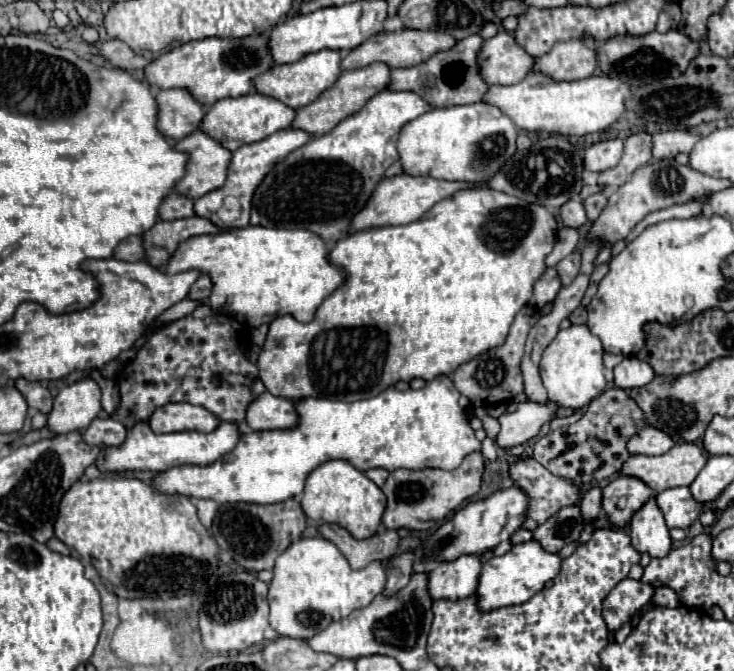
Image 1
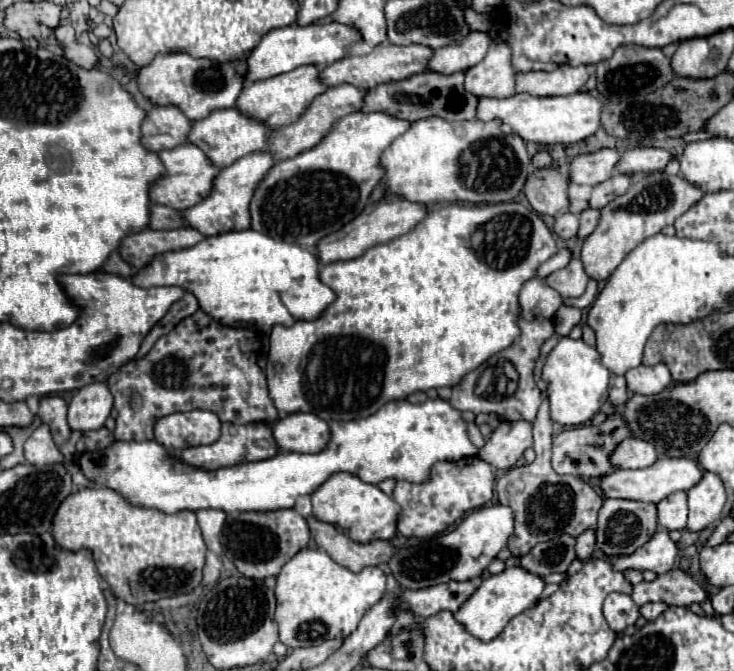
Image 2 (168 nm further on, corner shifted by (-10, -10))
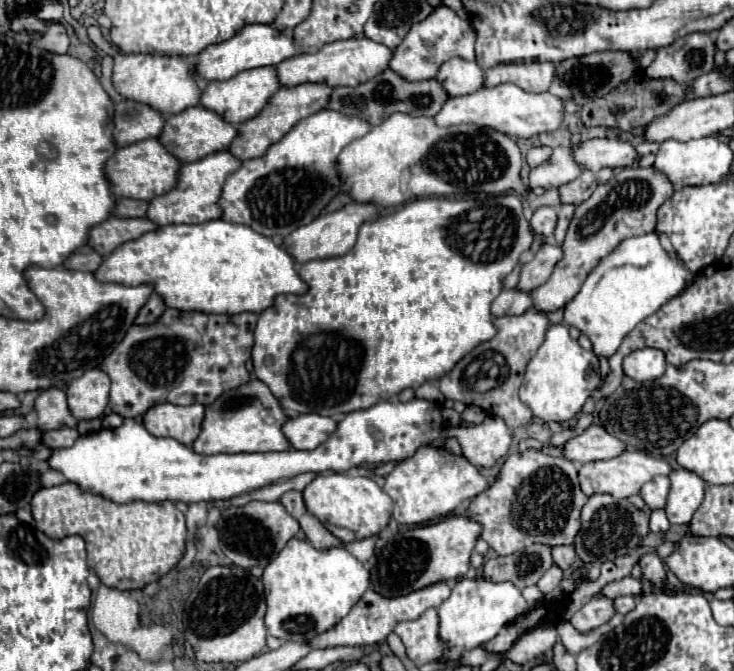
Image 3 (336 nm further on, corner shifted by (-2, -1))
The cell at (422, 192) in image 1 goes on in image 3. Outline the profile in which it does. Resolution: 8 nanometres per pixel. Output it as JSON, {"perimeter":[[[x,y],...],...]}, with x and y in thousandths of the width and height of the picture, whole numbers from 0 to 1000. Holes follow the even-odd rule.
{"perimeter":[[[478,301],[465,313],[448,316],[443,322],[429,325],[429,331],[421,331],[418,337],[407,337],[407,343],[399,343],[391,355],[386,355],[383,367],[402,385],[405,393],[416,393],[421,387],[432,387],[432,385],[454,385],[454,382],[467,382],[473,379],[486,355],[486,343],[495,331],[514,325],[516,316],[508,304],[486,304]]]}

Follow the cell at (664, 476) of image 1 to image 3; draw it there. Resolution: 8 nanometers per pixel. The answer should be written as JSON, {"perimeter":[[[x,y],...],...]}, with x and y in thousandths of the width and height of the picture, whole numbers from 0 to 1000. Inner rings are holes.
{"perimeter":[[[851,671],[849,677],[832,683],[832,686],[816,686],[816,689],[800,689],[794,694],[789,694],[789,721],[797,739],[813,736],[813,733],[824,733],[832,736],[838,742],[857,742],[862,736],[871,736],[871,727],[890,715],[898,706],[911,706],[914,697],[911,692],[898,683],[898,680],[887,680],[871,671]]]}

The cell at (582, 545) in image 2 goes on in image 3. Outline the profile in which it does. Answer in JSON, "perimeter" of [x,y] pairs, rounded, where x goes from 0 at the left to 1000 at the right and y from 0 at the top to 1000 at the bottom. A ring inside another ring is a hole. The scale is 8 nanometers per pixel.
{"perimeter":[[[756,814],[751,820],[751,826],[753,826],[753,841],[762,844],[767,852],[775,852],[783,841],[783,832],[786,832],[781,814]]]}

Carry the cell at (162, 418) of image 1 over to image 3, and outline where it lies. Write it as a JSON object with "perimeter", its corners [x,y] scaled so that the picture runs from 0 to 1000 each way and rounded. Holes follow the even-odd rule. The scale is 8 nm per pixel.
{"perimeter":[[[214,602],[195,620],[195,635],[208,650],[238,653],[241,659],[260,665],[271,650],[279,608],[274,602],[238,605],[238,602]]]}

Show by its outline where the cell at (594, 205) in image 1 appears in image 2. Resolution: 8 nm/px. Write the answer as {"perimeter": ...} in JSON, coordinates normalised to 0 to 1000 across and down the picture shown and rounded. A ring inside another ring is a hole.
{"perimeter":[[[797,311],[789,320],[789,329],[792,329],[792,338],[789,338],[789,347],[786,347],[789,356],[797,356],[800,350],[805,350],[805,344],[811,344],[811,338],[816,335],[816,320],[819,320],[816,311]]]}

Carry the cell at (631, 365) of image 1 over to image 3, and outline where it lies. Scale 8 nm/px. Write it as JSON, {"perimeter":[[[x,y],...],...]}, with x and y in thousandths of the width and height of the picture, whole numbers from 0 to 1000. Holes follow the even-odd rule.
{"perimeter":[[[876,519],[876,522],[862,522],[857,531],[849,537],[849,551],[857,563],[868,569],[879,566],[892,566],[903,560],[906,554],[906,528],[895,519]]]}

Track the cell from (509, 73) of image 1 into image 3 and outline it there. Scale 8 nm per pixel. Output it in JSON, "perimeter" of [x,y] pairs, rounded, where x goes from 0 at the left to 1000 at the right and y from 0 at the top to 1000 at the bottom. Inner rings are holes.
{"perimeter":[[[614,86],[604,92],[598,110],[593,110],[595,122],[604,122],[604,134],[609,143],[634,143],[658,131],[661,110],[650,92],[636,92],[631,86]]]}

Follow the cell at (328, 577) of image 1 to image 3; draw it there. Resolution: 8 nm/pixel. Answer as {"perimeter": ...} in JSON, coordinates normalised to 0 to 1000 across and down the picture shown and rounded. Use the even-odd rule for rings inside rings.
{"perimeter":[[[396,802],[380,829],[364,841],[356,864],[361,873],[361,930],[366,945],[399,957],[418,957],[454,936],[503,876],[503,852],[469,814],[432,820],[407,802]]]}

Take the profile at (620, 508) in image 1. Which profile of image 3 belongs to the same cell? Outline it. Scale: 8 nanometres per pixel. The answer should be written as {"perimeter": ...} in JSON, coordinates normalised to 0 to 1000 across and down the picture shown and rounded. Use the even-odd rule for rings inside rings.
{"perimeter":[[[808,736],[792,760],[792,790],[783,799],[783,823],[794,841],[822,841],[838,835],[843,829],[857,826],[862,817],[873,811],[873,805],[884,796],[884,754],[873,739],[857,742],[835,742],[832,736]]]}

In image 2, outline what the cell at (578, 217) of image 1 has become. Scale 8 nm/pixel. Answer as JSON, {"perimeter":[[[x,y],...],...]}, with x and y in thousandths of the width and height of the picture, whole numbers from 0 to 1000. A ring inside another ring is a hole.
{"perimeter":[[[767,317],[756,326],[756,335],[753,335],[753,344],[767,353],[767,356],[778,356],[786,350],[789,344],[789,323],[783,317]]]}

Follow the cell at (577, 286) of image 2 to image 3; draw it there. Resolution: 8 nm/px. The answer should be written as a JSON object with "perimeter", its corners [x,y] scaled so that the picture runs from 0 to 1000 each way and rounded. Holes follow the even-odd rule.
{"perimeter":[[[740,364],[729,385],[721,387],[718,393],[713,393],[710,408],[707,408],[707,420],[704,420],[704,432],[713,435],[723,435],[732,426],[743,423],[745,414],[753,405],[753,396],[767,385],[767,373],[756,364]]]}

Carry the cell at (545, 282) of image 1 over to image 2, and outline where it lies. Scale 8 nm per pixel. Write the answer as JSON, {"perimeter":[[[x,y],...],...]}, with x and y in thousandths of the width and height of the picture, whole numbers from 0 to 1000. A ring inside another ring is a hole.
{"perimeter":[[[737,413],[721,416],[713,425],[710,440],[707,440],[707,455],[710,455],[710,463],[713,463],[710,469],[715,475],[718,475],[718,469],[753,475],[753,469],[759,466],[764,452],[767,452],[764,440],[753,428],[745,428],[743,416],[737,416]]]}

